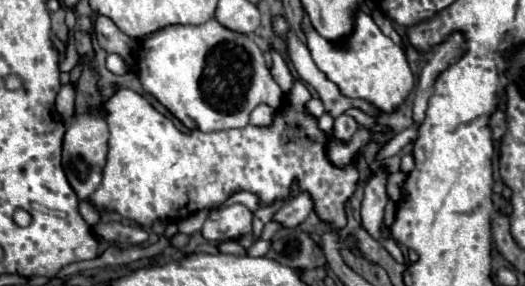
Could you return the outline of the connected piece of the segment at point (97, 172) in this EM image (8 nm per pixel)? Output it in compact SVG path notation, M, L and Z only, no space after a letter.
M73 115L67 121L67 131L63 137L63 151L61 151L61 165L67 175L69 185L77 193L79 199L87 201L89 193L93 193L101 183L101 171L105 167L107 157L107 121L95 115Z

